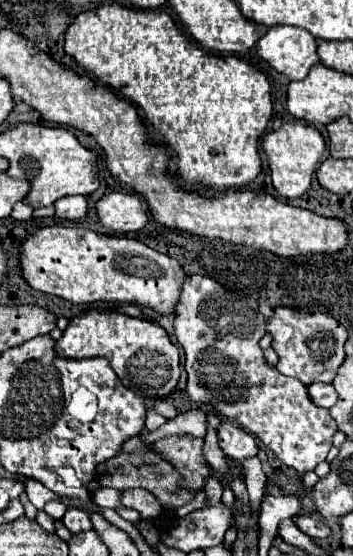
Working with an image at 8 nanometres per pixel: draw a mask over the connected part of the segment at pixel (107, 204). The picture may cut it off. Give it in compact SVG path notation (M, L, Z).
M123 192L105 194L97 202L97 214L103 226L117 232L137 232L149 222L143 200L135 194Z

